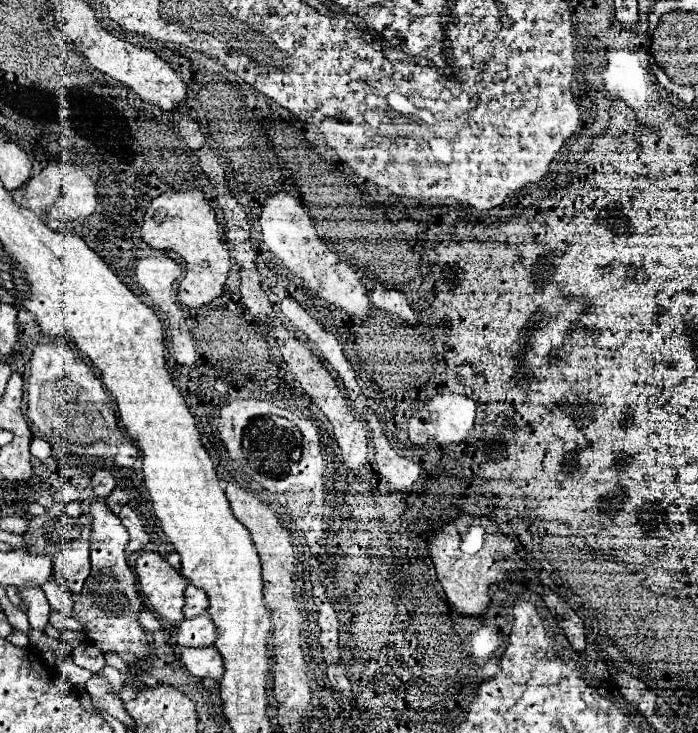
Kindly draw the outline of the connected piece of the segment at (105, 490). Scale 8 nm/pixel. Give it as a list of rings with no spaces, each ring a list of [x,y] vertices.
[[[99,469],[99,471],[95,471],[95,475],[93,475],[93,479],[91,479],[91,485],[93,485],[95,495],[99,495],[99,497],[109,497],[111,491],[117,487],[117,481],[115,481],[115,477],[113,477],[111,471]]]

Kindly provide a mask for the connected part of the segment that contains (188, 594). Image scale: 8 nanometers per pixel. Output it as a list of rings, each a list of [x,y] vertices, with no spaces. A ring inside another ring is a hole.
[[[191,583],[187,585],[185,589],[185,607],[183,607],[183,613],[187,617],[197,617],[201,613],[205,613],[205,609],[209,607],[209,601],[207,601],[207,593],[199,587],[193,587]]]

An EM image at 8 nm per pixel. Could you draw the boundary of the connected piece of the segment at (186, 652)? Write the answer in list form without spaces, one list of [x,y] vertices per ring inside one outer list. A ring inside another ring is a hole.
[[[215,647],[183,649],[181,663],[195,677],[221,679],[221,675],[223,675],[223,657]]]

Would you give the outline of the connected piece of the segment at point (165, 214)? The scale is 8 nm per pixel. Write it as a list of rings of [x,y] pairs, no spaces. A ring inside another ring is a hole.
[[[167,191],[153,199],[141,227],[143,241],[157,251],[173,251],[185,261],[185,279],[179,285],[179,299],[189,307],[203,307],[223,295],[223,285],[231,269],[229,251],[219,237],[215,209],[201,191]]]

